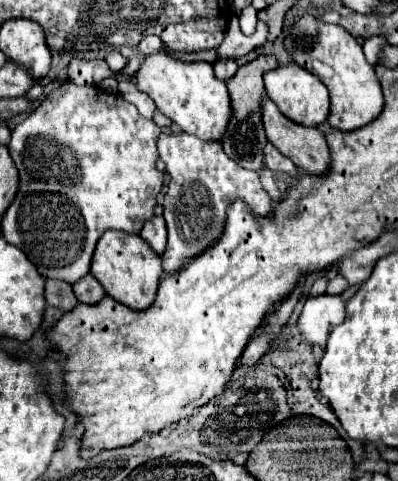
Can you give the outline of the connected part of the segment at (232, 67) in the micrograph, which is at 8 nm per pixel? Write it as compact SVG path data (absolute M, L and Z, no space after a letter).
M224 58L224 60L216 60L214 62L214 72L216 72L216 78L218 80L230 80L238 70L238 64L236 60L230 60L230 58Z

